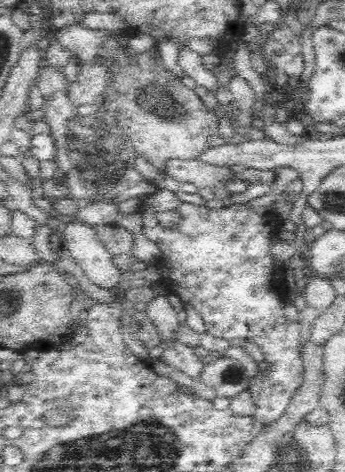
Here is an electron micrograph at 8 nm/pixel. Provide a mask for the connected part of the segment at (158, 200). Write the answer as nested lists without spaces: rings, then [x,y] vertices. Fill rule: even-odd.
[[[166,188],[159,189],[154,195],[145,198],[139,210],[143,223],[142,232],[150,241],[157,243],[161,251],[157,266],[162,277],[177,283],[175,293],[182,297],[183,303],[191,304],[200,312],[205,323],[205,331],[229,342],[248,339],[259,347],[263,353],[263,361],[266,361],[266,372],[264,375],[259,372],[255,380],[249,379],[246,390],[254,402],[254,413],[251,416],[263,426],[280,419],[294,395],[303,386],[305,369],[300,355],[302,339],[298,326],[285,317],[282,309],[290,287],[283,281],[284,272],[281,263],[274,260],[269,253],[273,244],[269,238],[274,235],[274,227],[266,226],[268,221],[264,214],[253,212],[247,204],[234,203],[210,209],[205,205],[181,201],[176,192]],[[159,210],[178,210],[183,219],[175,226],[163,227],[155,218]]]

